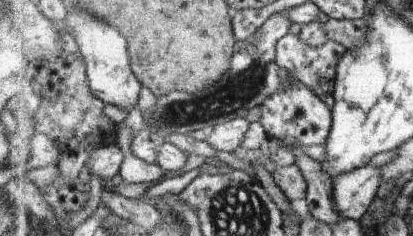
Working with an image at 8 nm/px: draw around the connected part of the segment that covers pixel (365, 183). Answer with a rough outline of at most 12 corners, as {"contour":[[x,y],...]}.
{"contour":[[380,167],[336,175],[332,200],[360,219],[378,194]]}

